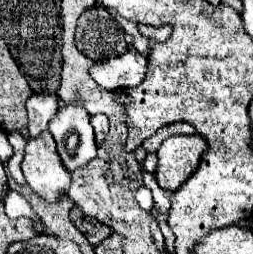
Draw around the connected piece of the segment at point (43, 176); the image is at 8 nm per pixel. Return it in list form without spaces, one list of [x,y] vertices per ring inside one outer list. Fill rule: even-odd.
[[[48,131],[36,139],[28,139],[22,171],[32,191],[46,201],[58,201],[72,181],[72,175],[66,173],[66,167],[58,159],[56,141]]]

